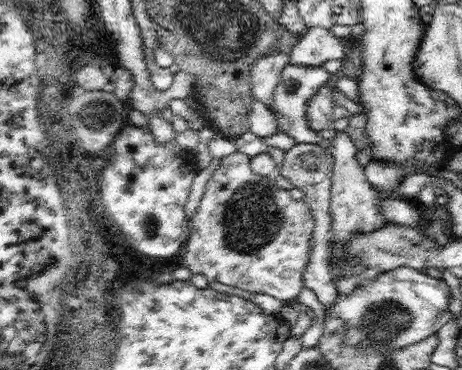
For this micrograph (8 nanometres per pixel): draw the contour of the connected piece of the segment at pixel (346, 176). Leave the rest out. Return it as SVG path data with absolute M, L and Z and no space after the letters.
M334 129L334 137L328 141L332 143L328 149L328 155L332 157L332 179L330 179L330 219L332 219L332 239L336 243L342 243L350 239L350 233L372 233L378 231L386 221L382 219L378 211L378 203L382 199L380 191L376 191L364 175L364 167L358 163L356 153L358 149L354 147L352 139L344 133Z

